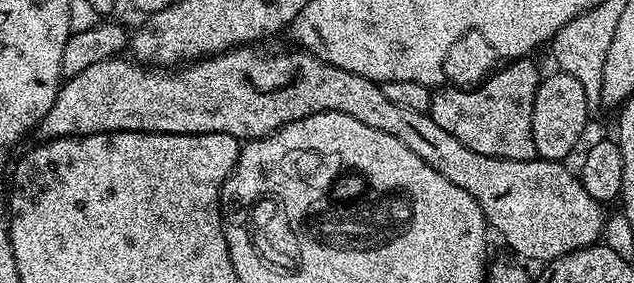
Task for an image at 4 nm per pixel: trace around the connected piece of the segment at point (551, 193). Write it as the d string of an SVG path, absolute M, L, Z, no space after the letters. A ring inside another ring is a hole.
M254 44L241 45L239 48L231 49L227 53L217 53L214 57L205 57L198 61L184 63L178 67L148 67L131 59L123 61L124 58L122 56L110 57L101 63L93 63L93 67L85 67L85 71L81 71L81 75L73 75L60 84L57 99L53 99L53 107L49 107L49 111L44 115L43 120L39 122L37 126L38 132L43 132L42 136L47 139L84 137L94 133L224 133L225 135L238 137L240 142L246 143L255 140L256 137L268 137L270 133L276 133L277 130L284 129L289 123L300 121L309 115L344 113L345 115L353 115L353 119L361 119L361 123L366 123L369 127L377 127L377 131L385 131L385 135L393 135L393 139L397 139L400 143L405 143L405 147L409 147L409 151L413 151L413 155L417 155L417 159L425 159L425 163L429 163L429 167L433 167L441 175L445 175L445 179L449 179L449 183L457 183L457 187L461 187L461 191L469 191L469 195L473 195L473 199L477 199L488 226L494 232L496 229L503 236L504 243L513 252L520 253L520 255L515 254L520 258L528 257L531 261L539 261L538 263L556 261L561 255L569 255L573 251L589 247L602 238L599 236L603 233L604 206L600 202L595 201L593 195L589 195L589 191L585 191L585 187L579 181L578 176L572 170L570 173L566 169L568 166L564 162L544 161L542 159L518 161L517 159L501 159L493 155L477 155L477 151L469 151L469 147L465 147L465 143L461 143L461 139L456 139L453 135L449 135L449 131L444 131L440 125L433 123L430 113L409 111L409 107L401 107L398 103L393 103L385 95L383 86L378 81L370 81L361 75L353 75L353 71L345 71L341 67L333 67L319 57L307 52L306 49L298 47L291 47L291 50L259 48L263 47L256 47Z

